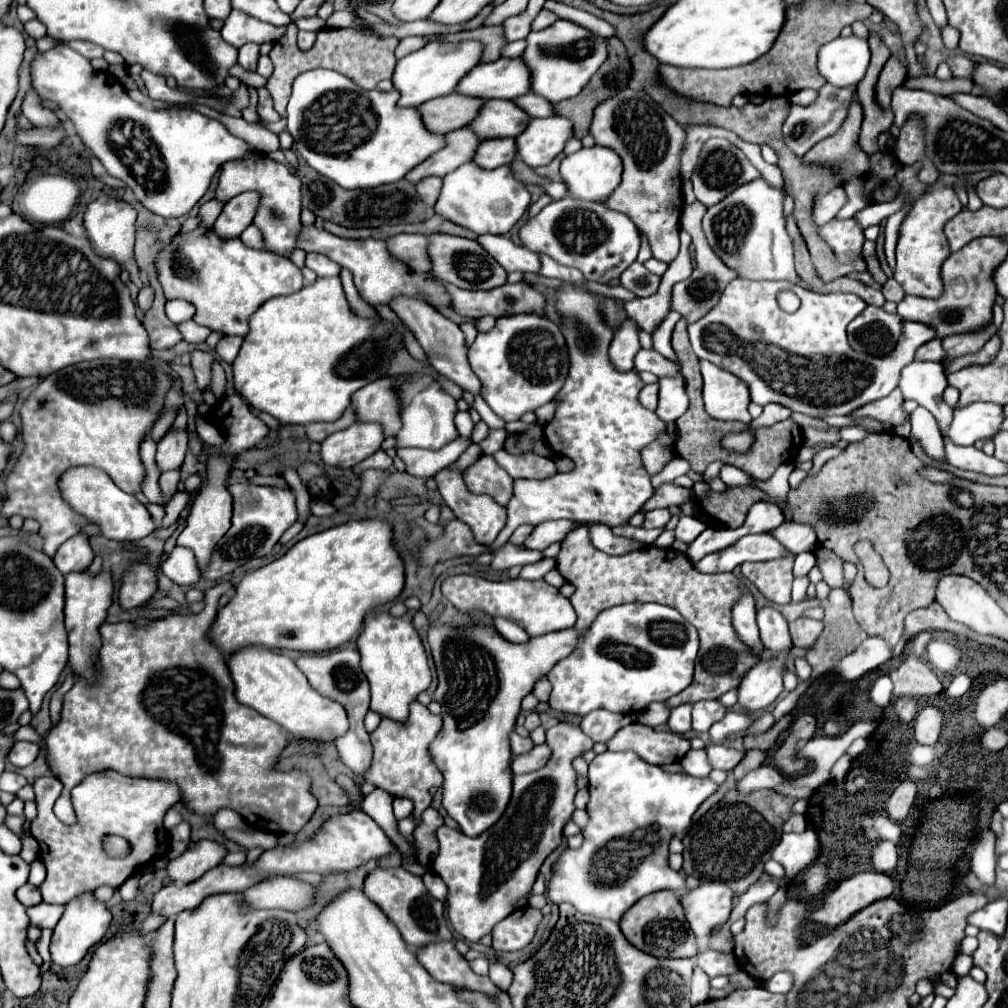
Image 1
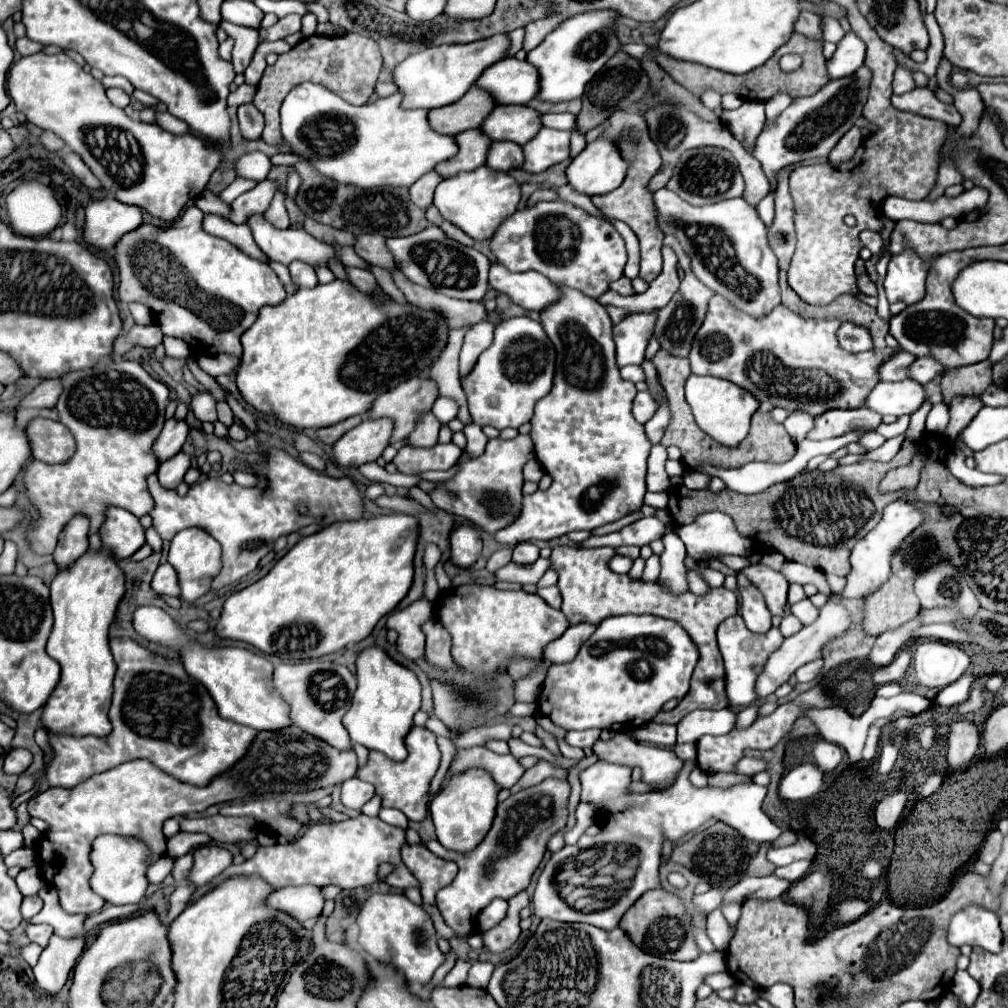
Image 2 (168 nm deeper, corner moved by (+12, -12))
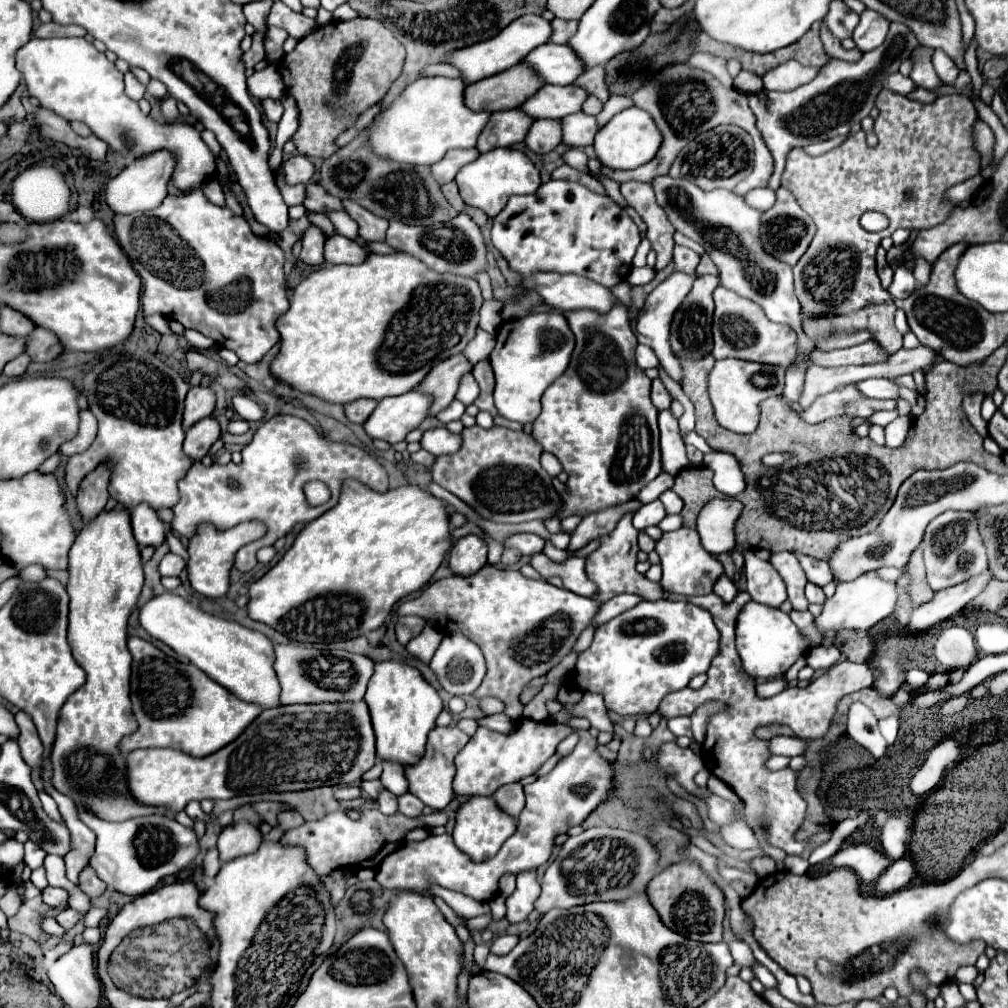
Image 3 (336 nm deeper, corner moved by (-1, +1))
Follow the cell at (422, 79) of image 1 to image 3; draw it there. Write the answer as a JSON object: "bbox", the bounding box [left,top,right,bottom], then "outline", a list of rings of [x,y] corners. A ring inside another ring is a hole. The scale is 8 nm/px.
{"bbox":[448,16,552,82],"outline":[[[522,16],[516,18],[510,26],[506,26],[506,30],[502,30],[498,36],[482,40],[476,46],[456,50],[454,54],[450,54],[448,64],[460,68],[468,78],[468,82],[478,82],[486,76],[494,76],[494,72],[502,72],[510,66],[516,66],[518,62],[524,60],[524,54],[530,54],[530,50],[550,42],[550,36],[552,36],[552,24],[548,20],[544,20],[542,16]]]}

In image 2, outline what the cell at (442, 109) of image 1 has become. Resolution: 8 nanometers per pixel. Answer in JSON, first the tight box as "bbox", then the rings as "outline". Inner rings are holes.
{"bbox":[429,87,493,135],"outline":[[[471,87],[459,101],[429,111],[429,125],[441,135],[457,135],[467,129],[477,129],[493,107],[493,99],[483,89]]]}

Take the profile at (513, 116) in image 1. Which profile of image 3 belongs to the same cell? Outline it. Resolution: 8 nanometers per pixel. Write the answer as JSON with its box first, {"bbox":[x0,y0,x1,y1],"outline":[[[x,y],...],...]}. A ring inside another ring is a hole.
{"bbox":[522,84,588,120],"outline":[[[546,84],[532,98],[522,104],[522,110],[540,120],[540,118],[564,118],[568,114],[576,114],[582,110],[582,102],[586,102],[588,92],[580,86],[554,86]]]}

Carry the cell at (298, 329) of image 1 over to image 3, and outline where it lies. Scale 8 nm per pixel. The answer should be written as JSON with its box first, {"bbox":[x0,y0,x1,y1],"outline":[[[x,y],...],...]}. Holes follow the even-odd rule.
{"bbox":[270,252,482,404],"outline":[[[370,252],[366,262],[356,266],[322,266],[296,286],[290,310],[276,322],[282,348],[270,370],[286,384],[334,404],[348,404],[358,398],[382,400],[386,396],[400,396],[414,390],[438,362],[466,348],[476,336],[482,302],[480,286],[474,278],[438,274],[406,252]]]}

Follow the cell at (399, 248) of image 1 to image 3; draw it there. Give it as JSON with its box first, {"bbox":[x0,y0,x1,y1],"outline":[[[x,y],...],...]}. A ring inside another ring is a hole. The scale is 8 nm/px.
{"bbox":[342,200,388,242],"outline":[[[342,200],[342,206],[350,214],[350,218],[356,220],[360,238],[364,238],[366,242],[382,242],[386,238],[386,230],[388,230],[386,218],[378,218],[376,214],[370,214],[362,206],[358,206],[358,202]]]}

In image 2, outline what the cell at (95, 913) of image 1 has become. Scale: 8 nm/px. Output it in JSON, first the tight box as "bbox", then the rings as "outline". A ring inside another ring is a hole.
{"bbox":[33,935,85,993],"outline":[[[53,935],[49,939],[49,945],[41,953],[39,963],[33,967],[39,987],[49,993],[57,993],[65,985],[71,969],[75,967],[79,955],[83,953],[83,947],[85,947],[83,937],[65,939]]]}

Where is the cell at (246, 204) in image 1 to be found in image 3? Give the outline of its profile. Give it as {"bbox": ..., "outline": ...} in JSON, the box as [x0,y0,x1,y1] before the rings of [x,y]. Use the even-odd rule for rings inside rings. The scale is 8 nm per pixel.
{"bbox":[284,154,316,184],"outline":[[[298,154],[298,156],[290,156],[288,162],[284,162],[284,172],[286,172],[284,176],[288,184],[298,184],[298,182],[306,184],[312,180],[316,168],[306,156]]]}

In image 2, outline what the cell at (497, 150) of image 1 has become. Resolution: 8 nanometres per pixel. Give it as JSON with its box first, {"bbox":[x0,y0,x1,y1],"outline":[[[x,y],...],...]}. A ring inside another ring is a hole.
{"bbox":[485,141,523,171],"outline":[[[499,141],[499,143],[491,143],[485,165],[489,169],[497,169],[497,171],[511,171],[517,167],[517,159],[519,159],[519,167],[521,167],[523,165],[521,145],[509,143],[509,141]]]}

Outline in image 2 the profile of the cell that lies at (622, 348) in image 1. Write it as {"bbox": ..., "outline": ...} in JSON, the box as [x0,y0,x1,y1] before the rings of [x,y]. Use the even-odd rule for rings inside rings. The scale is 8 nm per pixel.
{"bbox":[613,311,655,367],"outline":[[[655,311],[649,315],[629,315],[621,323],[613,327],[613,341],[617,347],[617,367],[625,365],[641,365],[645,359],[645,347],[649,335],[653,333]]]}

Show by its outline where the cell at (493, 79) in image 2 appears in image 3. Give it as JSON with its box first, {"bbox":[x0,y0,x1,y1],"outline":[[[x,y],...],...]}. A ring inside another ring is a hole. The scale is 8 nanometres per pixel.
{"bbox":[526,44,584,84],"outline":[[[542,44],[534,48],[528,56],[526,62],[534,66],[538,76],[546,84],[574,84],[576,78],[584,72],[582,62],[578,62],[578,56],[570,46],[560,46],[560,44]]]}

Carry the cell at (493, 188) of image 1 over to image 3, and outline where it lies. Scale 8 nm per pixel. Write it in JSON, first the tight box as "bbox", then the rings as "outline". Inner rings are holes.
{"bbox":[456,148,540,218],"outline":[[[496,148],[486,154],[480,154],[476,162],[466,164],[460,174],[456,176],[460,196],[466,204],[484,210],[490,218],[494,218],[514,194],[534,194],[540,186],[540,172],[532,164],[532,160],[522,152],[514,148]]]}

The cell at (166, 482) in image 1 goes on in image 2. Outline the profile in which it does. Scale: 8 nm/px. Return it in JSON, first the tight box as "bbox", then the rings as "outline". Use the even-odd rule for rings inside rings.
{"bbox":[157,453,191,489],"outline":[[[177,453],[173,459],[161,463],[159,471],[157,471],[161,487],[175,489],[183,481],[183,475],[187,473],[189,465],[191,465],[191,457],[185,453]]]}

